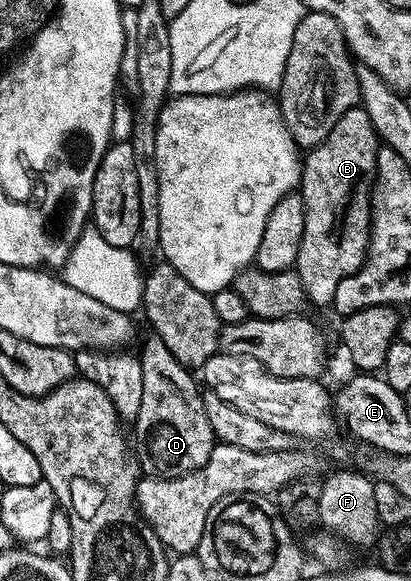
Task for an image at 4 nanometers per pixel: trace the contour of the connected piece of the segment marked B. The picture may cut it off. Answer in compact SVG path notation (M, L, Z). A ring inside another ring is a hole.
M355 107L345 111L327 137L305 154L300 192L302 202L306 204L306 214L304 215L304 239L300 239L300 255L296 272L309 304L333 306L336 287L340 287L340 283L348 279L348 275L352 275L366 264L370 252L372 198L378 175L376 155L379 148L380 138L378 132L372 127L372 119L368 119L368 111Z

